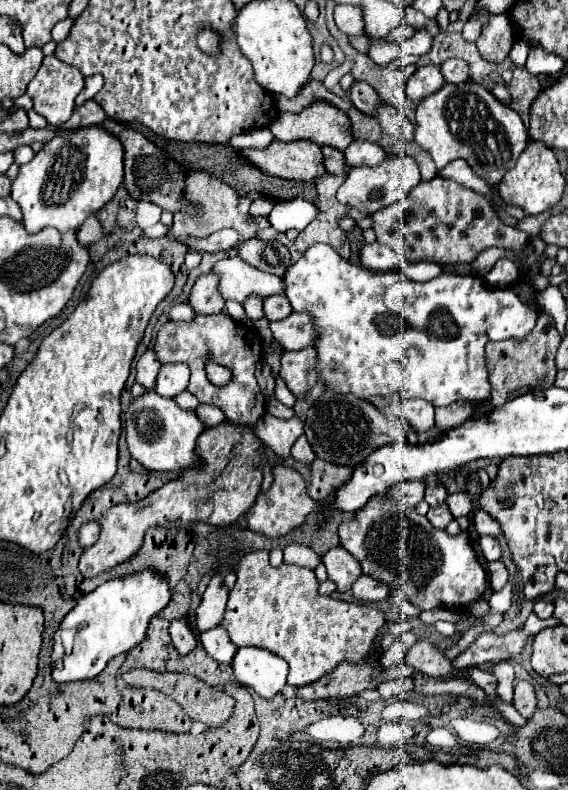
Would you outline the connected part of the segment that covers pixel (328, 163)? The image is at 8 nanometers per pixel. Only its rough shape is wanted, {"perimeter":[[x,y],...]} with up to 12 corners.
{"perimeter":[[323,146],[325,168],[329,174],[345,176],[345,156],[337,148]]}

